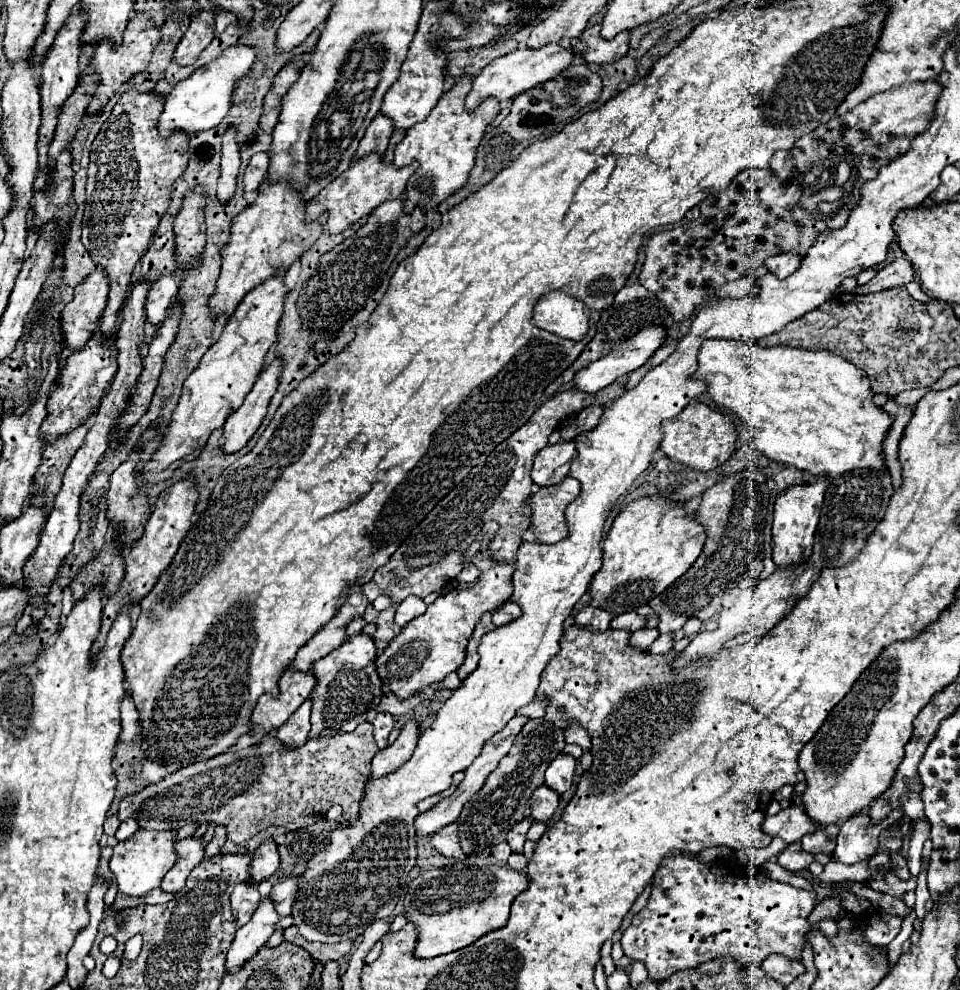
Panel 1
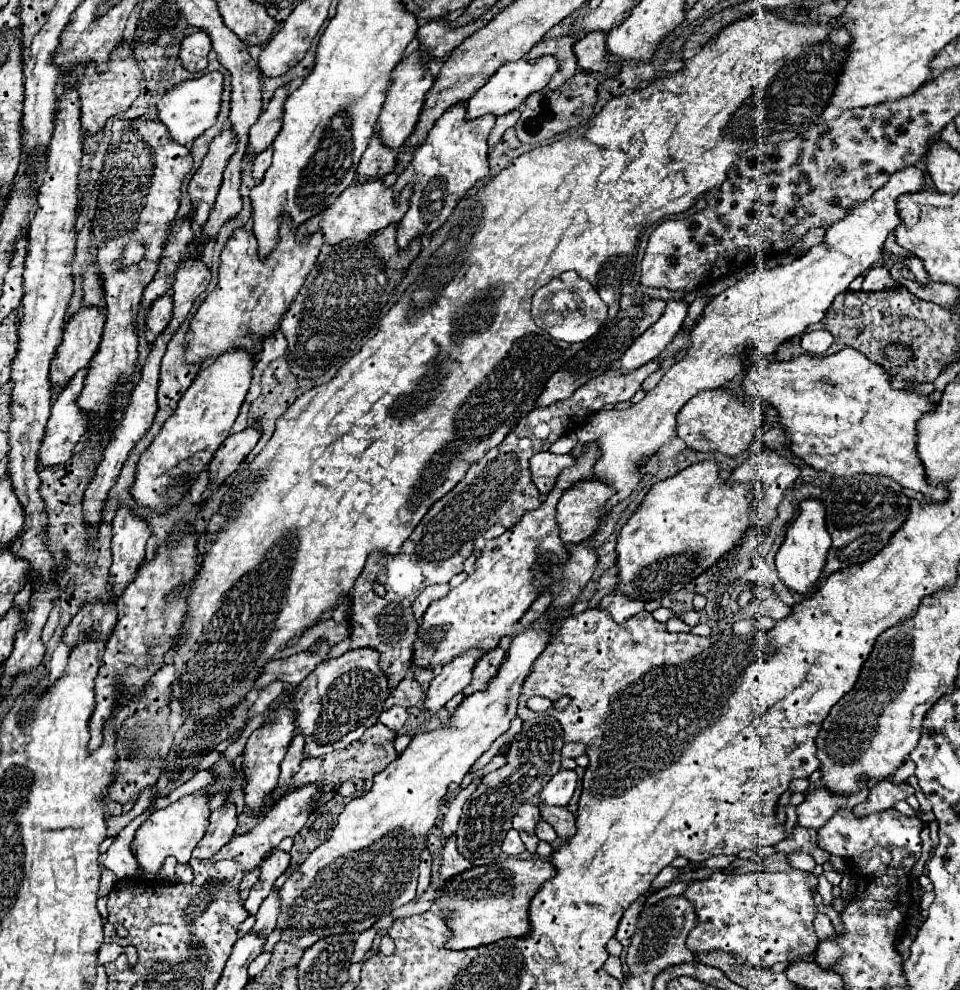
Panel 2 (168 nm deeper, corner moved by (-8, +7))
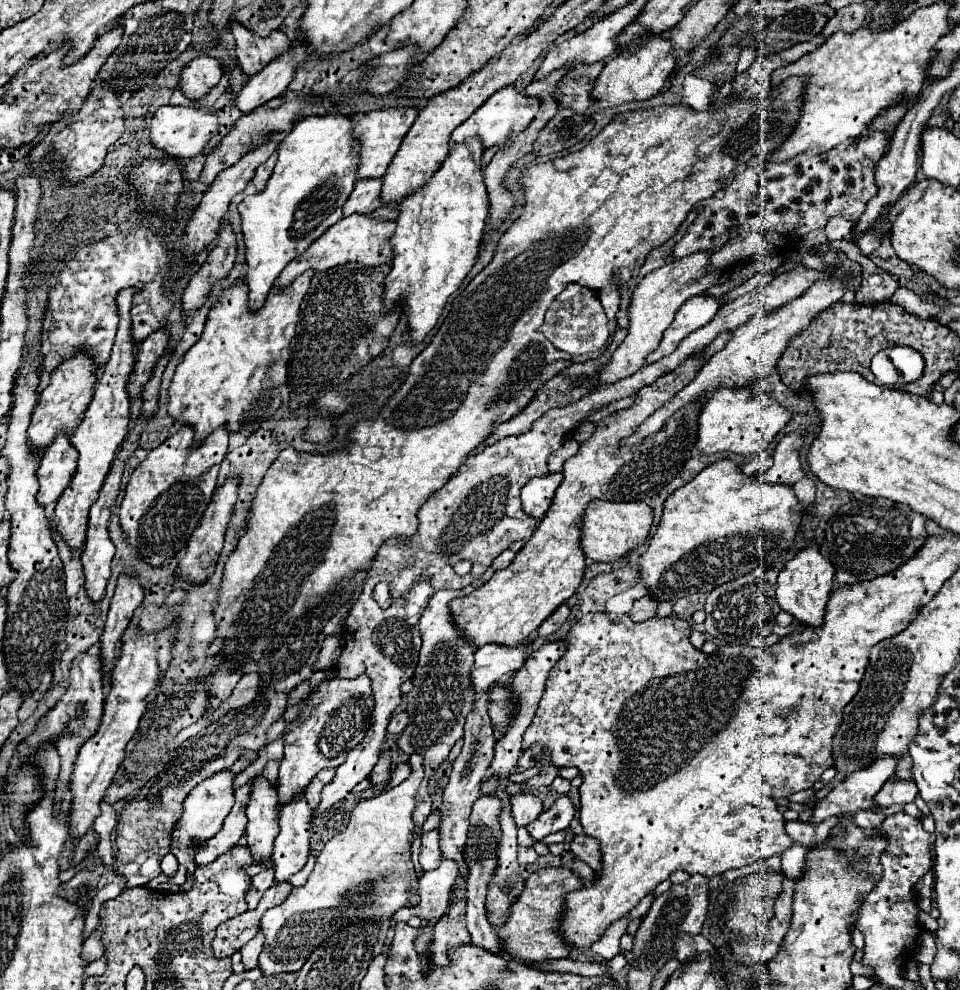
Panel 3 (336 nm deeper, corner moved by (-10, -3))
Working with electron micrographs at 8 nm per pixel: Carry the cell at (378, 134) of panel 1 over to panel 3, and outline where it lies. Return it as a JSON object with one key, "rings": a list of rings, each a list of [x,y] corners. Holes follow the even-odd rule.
{"rings":[[[358,179],[354,191],[350,193],[350,199],[346,201],[346,215],[354,213],[372,213],[376,211],[380,203],[380,189],[382,181],[380,179]]]}

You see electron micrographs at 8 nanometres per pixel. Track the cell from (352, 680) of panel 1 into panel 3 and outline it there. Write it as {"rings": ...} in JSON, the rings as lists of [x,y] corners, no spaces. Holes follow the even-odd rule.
{"rings":[[[360,675],[358,679],[326,679],[318,691],[310,695],[304,705],[300,719],[294,721],[294,729],[284,739],[284,759],[280,761],[280,777],[278,777],[278,803],[286,803],[294,791],[306,791],[310,781],[318,775],[318,771],[332,767],[336,769],[346,761],[346,755],[352,747],[356,747],[370,727],[374,709],[374,695],[370,689],[370,679]]]}

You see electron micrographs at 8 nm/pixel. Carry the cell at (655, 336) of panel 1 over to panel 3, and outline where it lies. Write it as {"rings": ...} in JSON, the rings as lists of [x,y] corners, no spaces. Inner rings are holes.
{"rings":[[[698,295],[686,301],[682,309],[676,313],[676,319],[672,321],[672,325],[664,331],[660,347],[648,355],[646,363],[656,363],[662,357],[670,355],[678,347],[678,343],[686,335],[690,335],[690,331],[696,331],[698,327],[704,327],[706,323],[710,323],[710,319],[714,319],[714,315],[718,313],[718,307],[722,307],[720,297]]]}

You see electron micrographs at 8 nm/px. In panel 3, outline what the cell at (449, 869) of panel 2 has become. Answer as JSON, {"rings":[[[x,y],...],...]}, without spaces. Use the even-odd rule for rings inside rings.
{"rings":[[[462,885],[460,889],[456,889],[454,897],[458,901],[450,905],[450,913],[440,917],[440,921],[436,923],[436,929],[434,929],[434,943],[432,943],[434,967],[446,967],[446,963],[450,963],[450,959],[448,959],[450,949],[470,943],[470,933],[466,929],[466,919],[464,919],[466,887]]]}

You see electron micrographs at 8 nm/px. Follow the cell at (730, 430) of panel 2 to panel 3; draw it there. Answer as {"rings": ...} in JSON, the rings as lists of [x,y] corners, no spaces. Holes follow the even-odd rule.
{"rings":[[[722,387],[722,391],[714,391],[698,417],[698,449],[702,453],[738,453],[752,455],[766,449],[776,433],[784,429],[790,421],[792,409],[780,405],[772,397],[752,395],[750,387]]]}

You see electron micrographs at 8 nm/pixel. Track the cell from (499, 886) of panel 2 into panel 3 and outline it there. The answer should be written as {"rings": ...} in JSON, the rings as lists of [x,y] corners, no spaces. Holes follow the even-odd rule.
{"rings":[[[546,867],[536,873],[532,873],[526,881],[526,889],[520,895],[520,899],[512,905],[512,913],[506,921],[506,925],[496,927],[496,933],[500,935],[504,943],[506,955],[514,959],[524,961],[550,961],[550,959],[562,959],[570,955],[570,947],[566,947],[566,939],[558,935],[558,919],[562,919],[564,911],[564,899],[570,891],[582,889],[582,879],[576,871],[564,869],[564,867]]]}

